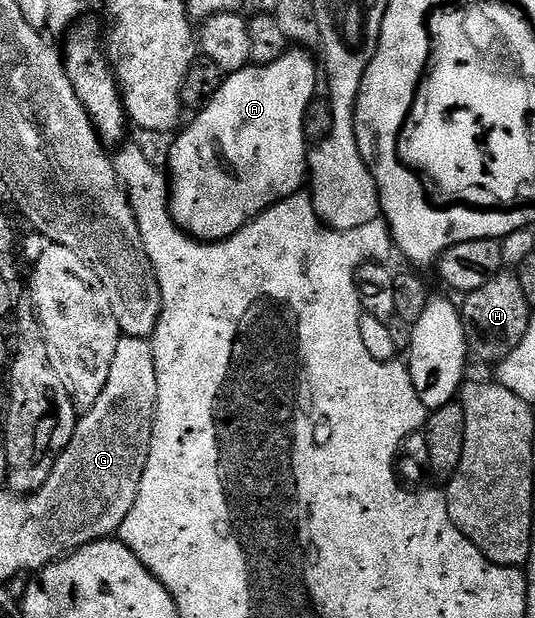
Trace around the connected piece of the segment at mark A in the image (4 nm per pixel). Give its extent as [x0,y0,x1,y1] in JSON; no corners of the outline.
[169,48,321,242]

